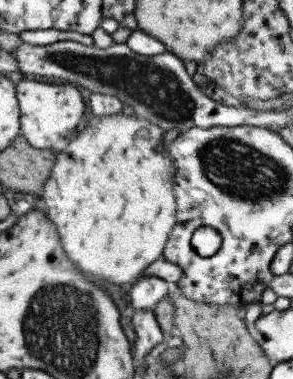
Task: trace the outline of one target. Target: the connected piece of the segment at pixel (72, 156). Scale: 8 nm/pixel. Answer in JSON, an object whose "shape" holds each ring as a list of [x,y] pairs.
{"shape":[[[121,112],[117,114],[109,114],[109,116],[91,116],[83,128],[83,134],[77,134],[73,140],[69,138],[67,145],[63,150],[55,152],[55,160],[53,160],[53,166],[51,166],[51,174],[49,178],[44,182],[43,189],[37,196],[37,202],[45,205],[44,214],[48,219],[48,222],[53,223],[57,234],[59,234],[59,240],[61,240],[61,246],[63,246],[63,252],[65,256],[73,262],[73,266],[83,272],[83,274],[89,274],[93,278],[99,278],[99,280],[105,280],[107,284],[125,284],[125,282],[132,282],[139,272],[143,272],[155,258],[162,256],[162,250],[165,246],[168,234],[171,232],[175,223],[175,210],[176,204],[174,200],[173,192],[173,162],[171,156],[169,156],[168,150],[162,148],[161,151],[156,151],[157,145],[163,146],[163,134],[164,130],[161,130],[159,126],[147,122],[139,117],[127,116]]]}

